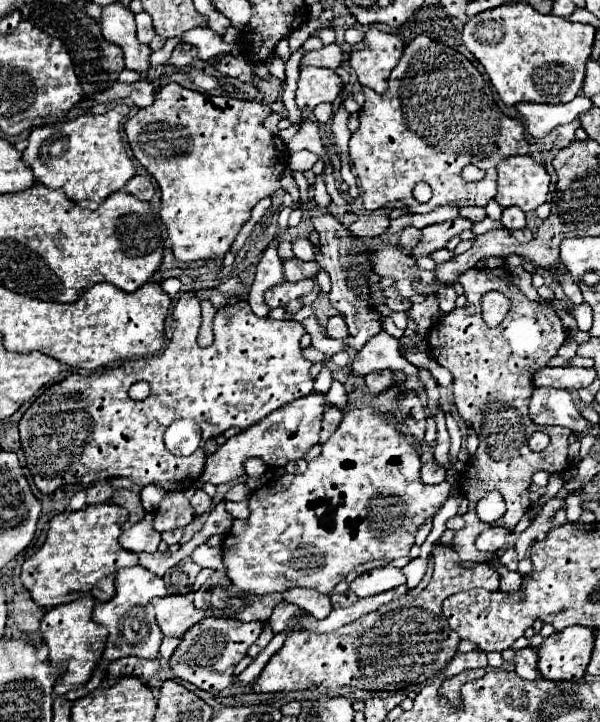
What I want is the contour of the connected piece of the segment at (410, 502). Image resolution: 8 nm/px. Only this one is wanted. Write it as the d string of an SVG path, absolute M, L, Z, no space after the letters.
M350 408L338 430L322 446L318 458L308 462L308 470L300 476L284 474L252 492L248 498L250 518L234 520L230 534L222 542L224 568L232 584L250 594L286 592L296 586L314 588L330 596L334 586L342 582L356 566L386 558L408 556L414 536L426 518L434 516L448 498L452 484L426 486L420 480L420 452L404 434L374 408Z

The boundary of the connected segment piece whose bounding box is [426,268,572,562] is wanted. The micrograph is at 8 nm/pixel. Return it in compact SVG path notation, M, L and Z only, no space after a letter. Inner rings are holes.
M472 268L466 270L458 282L462 282L464 286L464 296L468 298L466 306L456 308L444 318L440 318L430 328L426 342L436 362L452 372L456 410L470 428L476 428L476 434L480 438L476 454L470 456L466 468L462 470L462 478L456 480L460 492L468 498L470 506L464 514L464 528L454 534L452 548L462 560L488 562L496 558L496 554L484 554L474 548L476 536L488 528L488 524L484 524L478 516L472 516L476 502L486 492L498 490L504 496L508 508L506 514L498 520L498 526L516 528L518 520L532 506L532 502L528 500L528 488L532 486L534 472L568 470L568 436L572 434L572 430L538 426L528 418L530 394L534 392L532 376L538 368L548 366L548 360L556 356L558 348L568 338L568 332L564 330L562 320L558 318L554 308L528 300L518 290L518 286L512 284L508 268ZM486 324L496 328L488 328ZM536 430L542 430L552 438L548 448L538 454L530 452L528 448L528 438Z

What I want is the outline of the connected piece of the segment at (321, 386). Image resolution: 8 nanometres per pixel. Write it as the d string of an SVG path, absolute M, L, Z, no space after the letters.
M328 360L322 364L324 368L322 368L322 372L318 374L318 378L314 382L314 390L320 392L320 394L326 394L330 390L330 384L332 384L332 376L330 376L330 370L328 370L326 364L328 364Z

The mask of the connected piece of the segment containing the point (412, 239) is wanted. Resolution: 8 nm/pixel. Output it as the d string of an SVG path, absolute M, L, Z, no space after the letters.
M408 226L408 228L404 228L404 230L400 232L400 242L398 242L398 246L404 248L404 250L412 250L412 248L416 248L416 244L420 242L420 236L422 236L420 230Z

